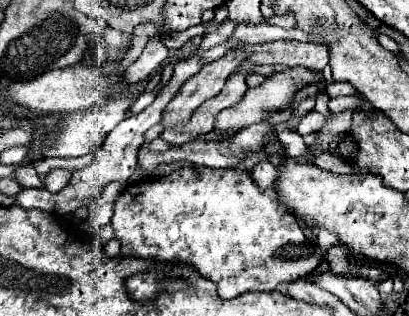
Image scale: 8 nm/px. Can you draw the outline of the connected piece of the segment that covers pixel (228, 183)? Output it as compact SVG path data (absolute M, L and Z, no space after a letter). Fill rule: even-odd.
M207 167L177 169L167 177L131 183L115 199L111 225L115 237L121 241L123 255L157 259L159 263L193 265L205 279L217 283L223 299L233 299L247 291L275 291L275 285L279 283L309 275L323 259L321 251L315 251L315 245L305 239L301 227L293 221L293 215L279 209L277 191L257 187L249 171Z

